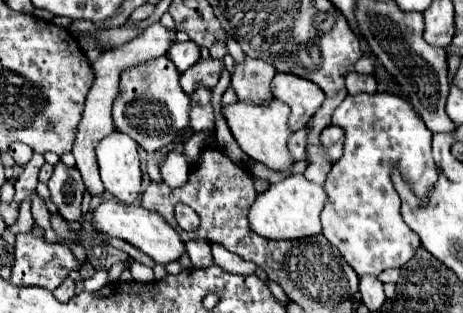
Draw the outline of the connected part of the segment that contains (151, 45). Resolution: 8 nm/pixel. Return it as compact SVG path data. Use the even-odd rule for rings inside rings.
M160 20L152 22L140 36L136 36L134 40L126 42L120 48L114 50L106 50L96 62L92 62L92 70L94 70L94 82L92 88L86 96L86 104L84 104L84 112L82 112L82 120L78 124L78 132L76 132L76 140L74 140L74 148L72 154L76 158L76 168L82 174L82 180L86 184L86 188L90 190L90 194L100 194L104 192L104 186L100 182L100 174L96 170L96 154L92 150L92 146L98 142L98 138L104 138L108 132L114 130L112 124L112 102L118 94L118 78L122 74L122 70L126 68L134 68L138 64L146 64L148 60L160 58L168 52L168 48L172 46L172 30L166 28Z

